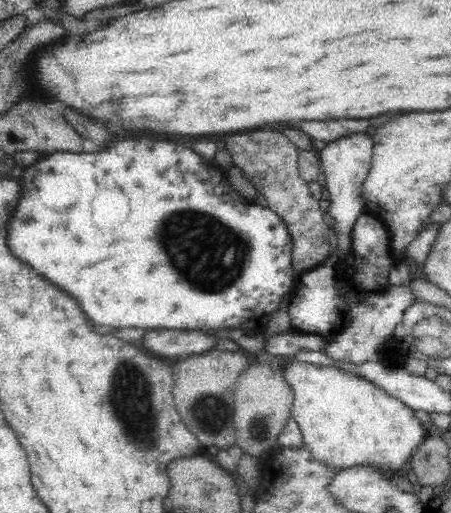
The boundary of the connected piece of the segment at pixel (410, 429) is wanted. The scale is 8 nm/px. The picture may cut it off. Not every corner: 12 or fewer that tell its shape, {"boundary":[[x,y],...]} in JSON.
{"boundary":[[286,362],[316,460],[404,468],[413,409],[340,367]]}

